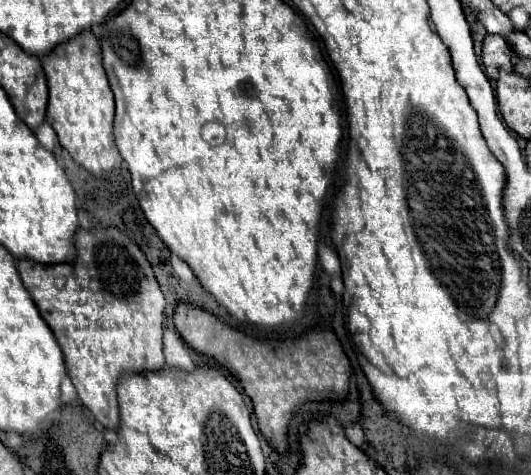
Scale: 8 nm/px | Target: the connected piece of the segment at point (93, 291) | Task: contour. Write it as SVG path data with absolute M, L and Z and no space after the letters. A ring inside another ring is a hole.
M93 229L77 231L77 259L67 265L39 265L31 259L17 261L19 275L23 285L31 293L33 301L39 307L39 313L55 333L65 365L67 375L71 377L81 405L95 415L95 419L111 431L119 429L119 403L117 403L117 385L119 379L133 373L161 371L165 367L163 355L163 331L165 331L165 295L159 289L159 283L153 275L153 269L141 249L125 237L121 231Z

